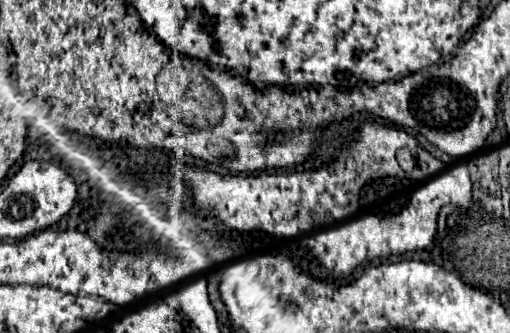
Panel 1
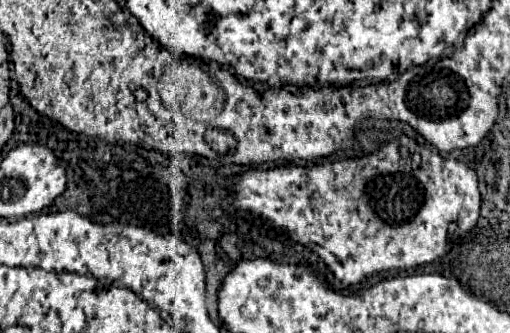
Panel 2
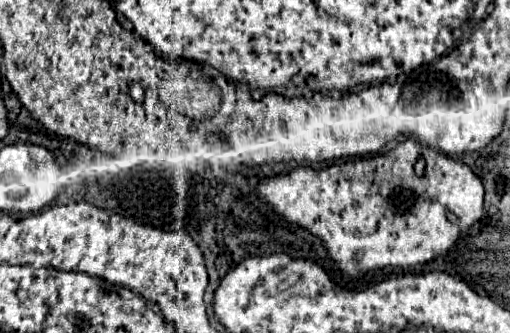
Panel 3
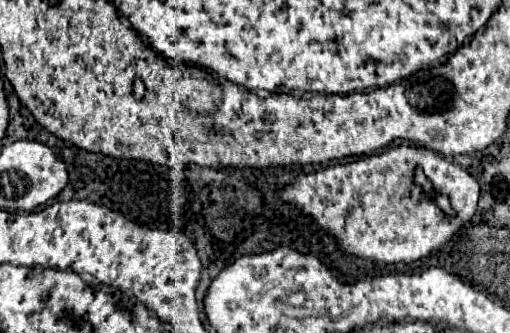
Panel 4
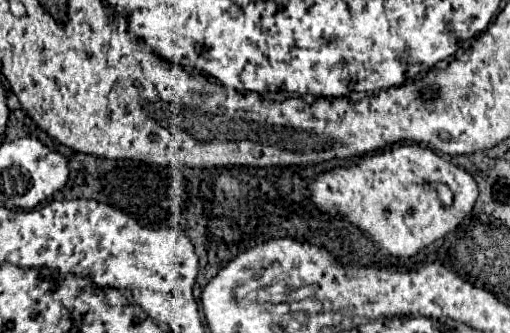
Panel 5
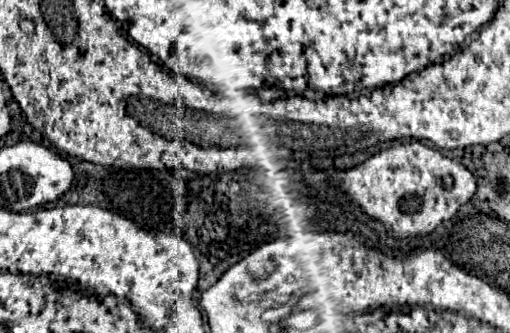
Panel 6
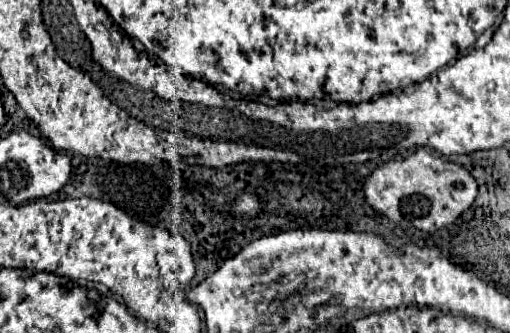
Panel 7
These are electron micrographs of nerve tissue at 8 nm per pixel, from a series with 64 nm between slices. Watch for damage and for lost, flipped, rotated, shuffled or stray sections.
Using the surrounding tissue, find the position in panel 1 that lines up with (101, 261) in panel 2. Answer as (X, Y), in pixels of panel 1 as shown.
(111, 282)

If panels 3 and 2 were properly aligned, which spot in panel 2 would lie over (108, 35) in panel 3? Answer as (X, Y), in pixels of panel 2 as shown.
(112, 35)

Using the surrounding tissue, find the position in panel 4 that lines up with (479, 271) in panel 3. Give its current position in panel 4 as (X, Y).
(475, 271)

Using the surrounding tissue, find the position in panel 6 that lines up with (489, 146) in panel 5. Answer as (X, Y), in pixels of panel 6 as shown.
(487, 140)

